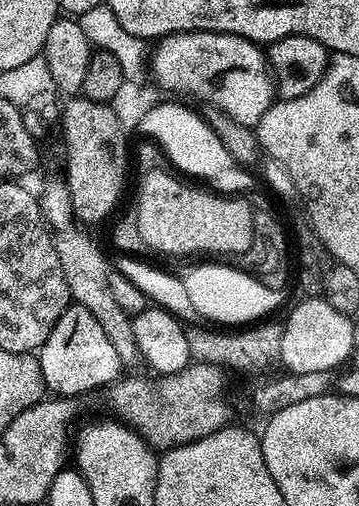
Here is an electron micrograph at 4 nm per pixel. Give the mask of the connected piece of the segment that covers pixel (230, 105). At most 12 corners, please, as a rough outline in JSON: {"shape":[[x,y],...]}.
{"shape":[[175,32],[149,76],[255,128],[277,93],[242,36]]}

